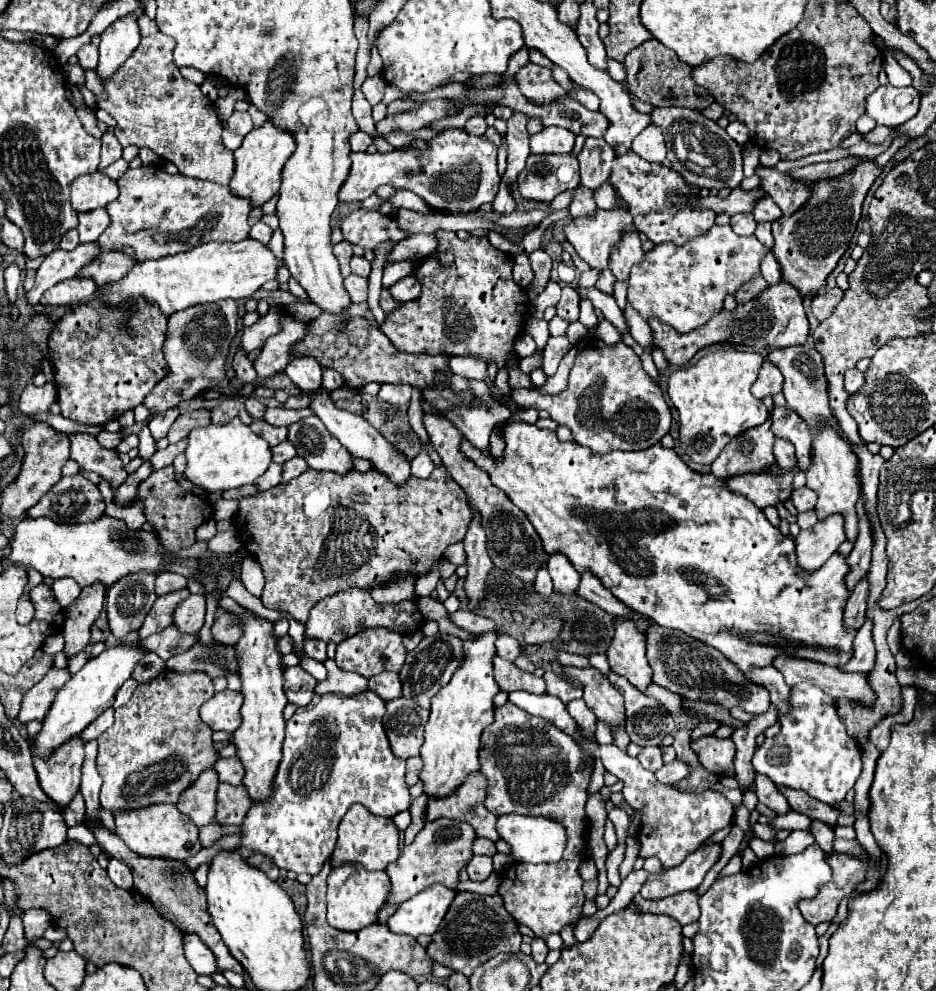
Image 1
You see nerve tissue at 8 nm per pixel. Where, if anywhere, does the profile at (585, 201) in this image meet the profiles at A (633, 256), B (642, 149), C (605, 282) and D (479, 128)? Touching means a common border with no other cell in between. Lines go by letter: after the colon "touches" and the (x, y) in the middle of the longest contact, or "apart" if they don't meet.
A: apart
B: apart
C: apart
D: apart

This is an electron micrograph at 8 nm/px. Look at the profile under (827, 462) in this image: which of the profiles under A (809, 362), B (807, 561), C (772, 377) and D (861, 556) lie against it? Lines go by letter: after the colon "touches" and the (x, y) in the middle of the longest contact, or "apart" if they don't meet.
A: touches (821, 425)
B: touches (844, 521)
C: apart
D: touches (857, 517)

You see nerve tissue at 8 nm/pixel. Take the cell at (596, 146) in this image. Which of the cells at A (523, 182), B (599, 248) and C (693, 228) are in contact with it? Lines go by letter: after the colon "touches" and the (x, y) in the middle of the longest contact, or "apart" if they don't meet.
A: touches (578, 171)
B: apart
C: touches (611, 167)

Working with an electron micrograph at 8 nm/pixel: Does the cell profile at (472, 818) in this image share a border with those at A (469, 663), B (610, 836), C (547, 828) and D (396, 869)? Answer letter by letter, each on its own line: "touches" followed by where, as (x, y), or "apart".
A: touches (456, 789)
B: apart
C: touches (497, 828)
D: touches (455, 819)

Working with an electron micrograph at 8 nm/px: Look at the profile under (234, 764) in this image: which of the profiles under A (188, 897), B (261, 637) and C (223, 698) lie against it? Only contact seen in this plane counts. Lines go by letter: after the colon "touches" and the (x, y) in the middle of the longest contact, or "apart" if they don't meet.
A: apart
B: touches (243, 767)
C: apart

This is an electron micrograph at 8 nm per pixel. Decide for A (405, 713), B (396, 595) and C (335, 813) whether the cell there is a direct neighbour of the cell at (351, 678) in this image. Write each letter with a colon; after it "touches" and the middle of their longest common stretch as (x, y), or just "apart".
A: apart
B: apart
C: touches (341, 693)

